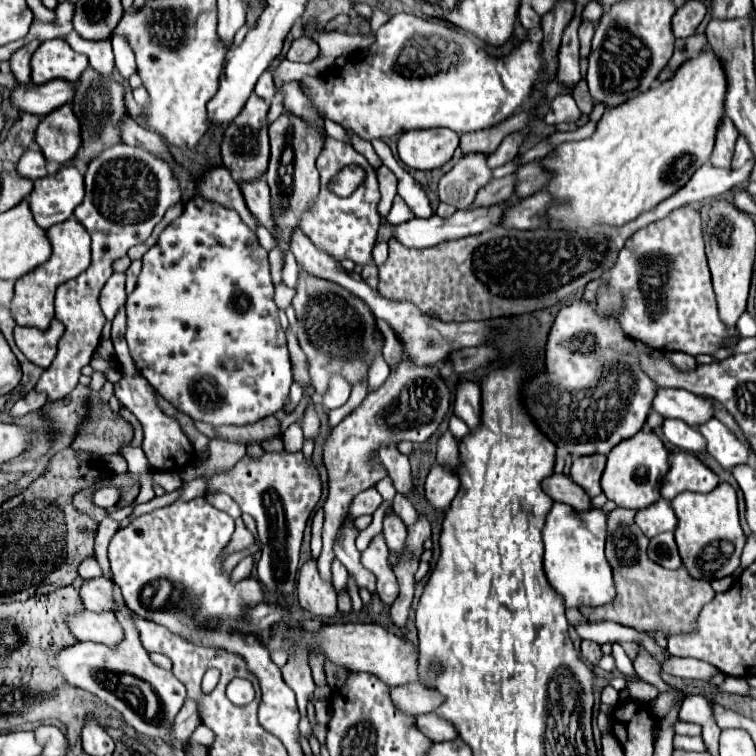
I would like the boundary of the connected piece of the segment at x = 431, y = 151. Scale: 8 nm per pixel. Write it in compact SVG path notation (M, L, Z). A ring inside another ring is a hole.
M449 128L405 132L397 142L399 158L413 170L435 170L453 158L459 136Z

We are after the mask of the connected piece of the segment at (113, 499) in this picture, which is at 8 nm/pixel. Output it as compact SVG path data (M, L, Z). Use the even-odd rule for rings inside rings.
M103 486L103 488L93 492L91 500L99 508L111 508L121 500L121 490L117 486Z

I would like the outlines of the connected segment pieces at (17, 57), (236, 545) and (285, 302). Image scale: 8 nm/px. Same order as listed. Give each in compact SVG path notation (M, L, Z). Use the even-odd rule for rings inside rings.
M39 42L27 44L25 48L19 48L17 54L11 56L9 62L11 62L11 72L15 76L17 86L31 82L31 56L33 56L33 52L35 52L37 46L39 46Z
M237 520L237 522L235 522L235 534L233 534L233 538L231 538L229 546L225 548L225 554L233 554L233 552L247 550L247 548L251 548L253 544L255 544L253 534L245 528L243 520Z
M277 284L275 286L275 304L281 308L281 310L287 310L291 306L291 298L293 298L295 290L293 288L287 288L285 284Z

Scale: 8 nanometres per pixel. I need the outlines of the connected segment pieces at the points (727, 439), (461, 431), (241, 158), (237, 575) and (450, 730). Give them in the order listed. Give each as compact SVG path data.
M711 418L709 422L699 426L701 436L707 442L707 452L725 468L731 470L737 464L747 462L749 450L745 444L741 444L733 432L729 432L717 418Z
M451 416L451 420L449 420L449 430L451 430L451 434L453 434L453 438L455 438L457 442L461 442L461 440L469 434L467 424L465 424L461 418L457 418L457 416Z
M251 94L241 114L223 132L221 156L223 156L225 168L231 172L235 182L253 180L265 174L267 170L267 162L269 162L269 138L267 138L267 122L265 122L267 110L269 110L269 104L257 98L255 94Z
M252 556L245 557L232 571L231 581L233 583L239 582L250 576L253 568Z
M421 714L417 716L417 728L431 740L431 742L441 742L441 740L453 740L457 738L457 732L451 722L437 718L435 714Z

